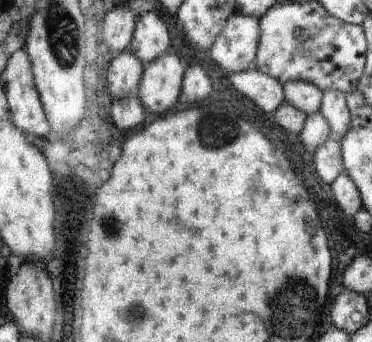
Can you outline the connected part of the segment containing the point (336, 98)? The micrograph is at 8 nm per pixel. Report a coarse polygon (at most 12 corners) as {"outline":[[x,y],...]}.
{"outline":[[341,91],[322,94],[320,113],[341,144],[351,126]]}

